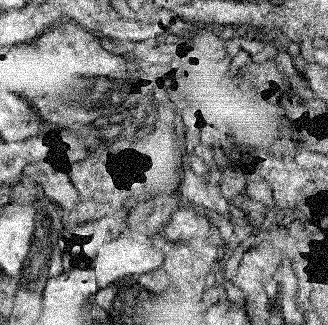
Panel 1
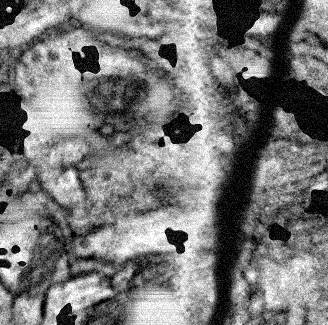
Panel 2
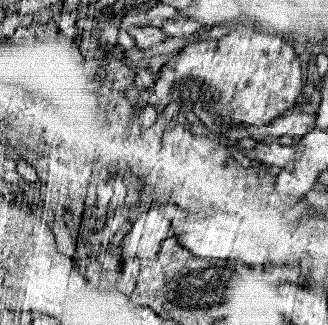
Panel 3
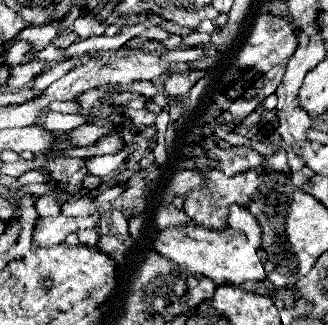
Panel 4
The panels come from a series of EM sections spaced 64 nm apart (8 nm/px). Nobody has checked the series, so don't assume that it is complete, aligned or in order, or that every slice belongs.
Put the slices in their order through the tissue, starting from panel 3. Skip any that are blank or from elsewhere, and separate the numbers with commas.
3, 2, 1, 4

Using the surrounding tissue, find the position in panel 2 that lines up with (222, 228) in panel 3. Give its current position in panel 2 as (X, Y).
(164, 220)

